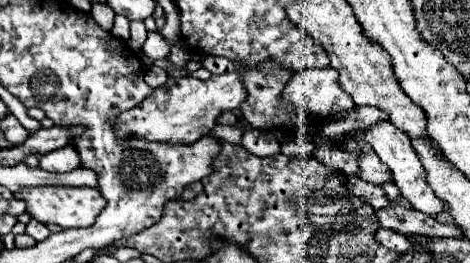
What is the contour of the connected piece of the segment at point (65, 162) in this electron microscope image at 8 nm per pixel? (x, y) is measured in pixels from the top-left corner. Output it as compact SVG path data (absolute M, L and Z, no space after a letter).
M72 143L64 145L60 149L54 149L50 153L44 153L40 157L40 167L44 171L66 173L66 171L72 171L72 169L78 169L78 165L80 165L80 155L78 155L78 151Z

